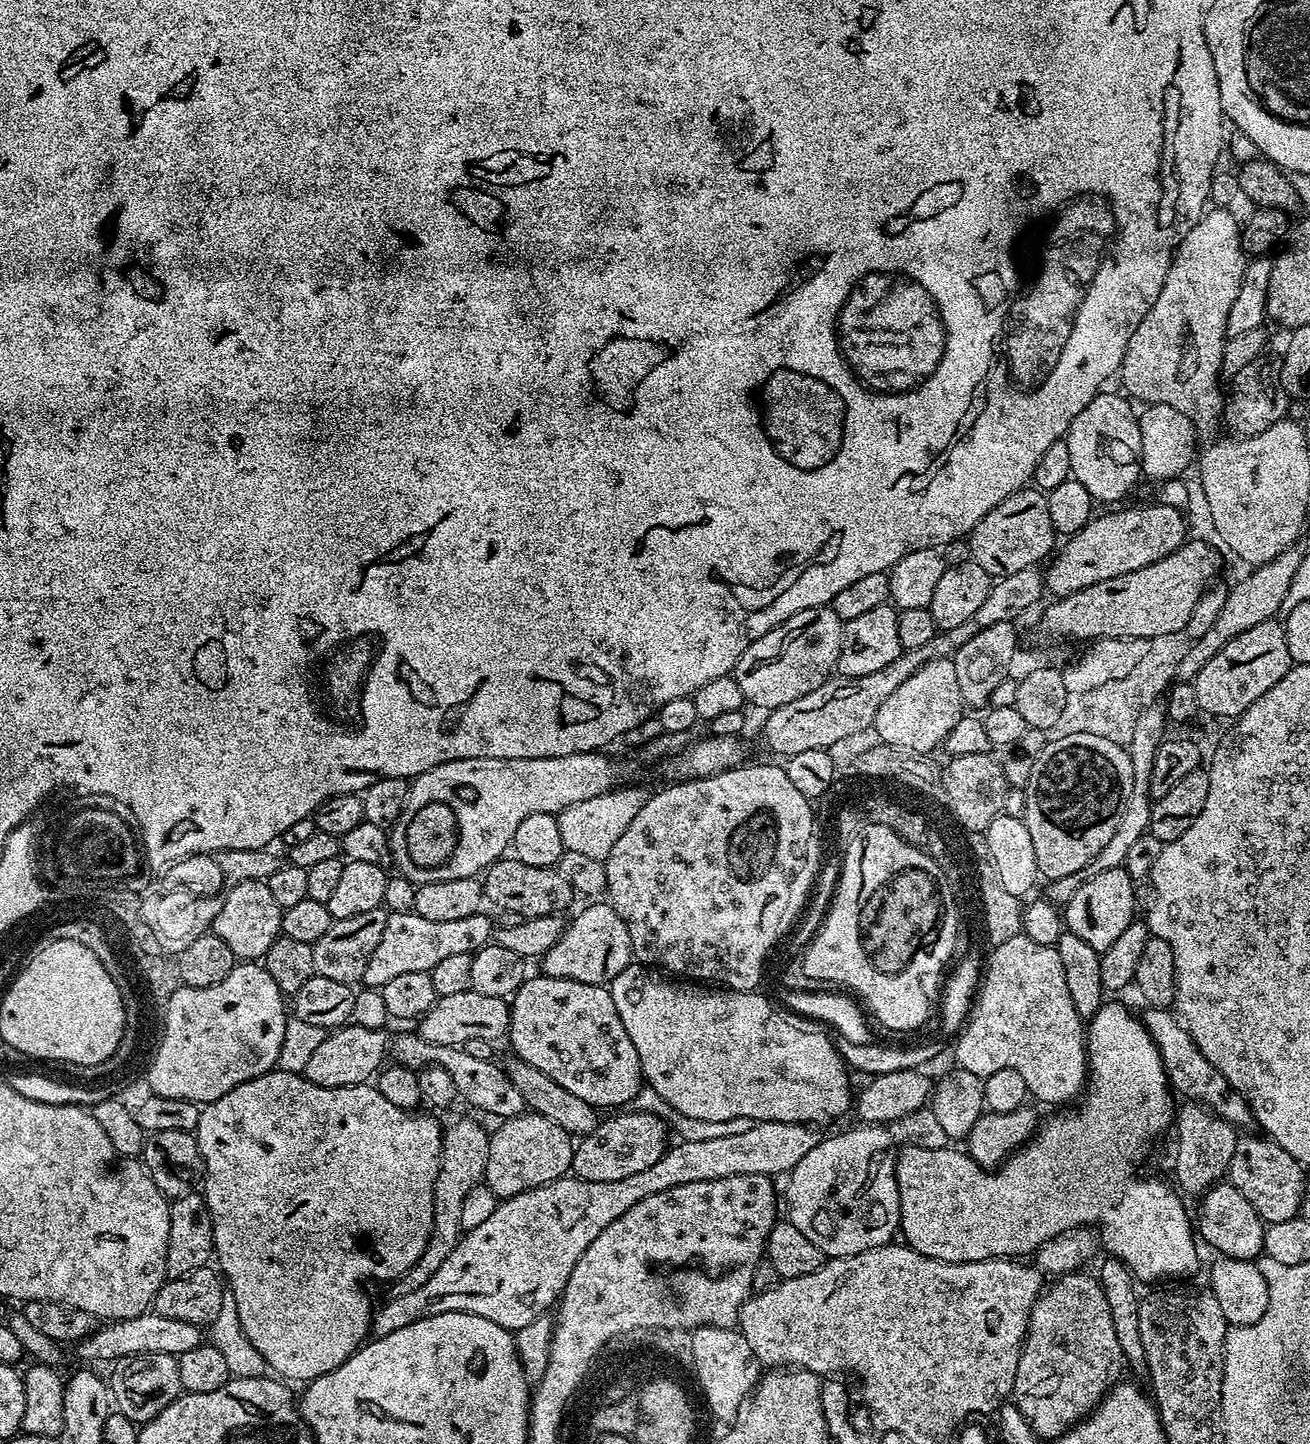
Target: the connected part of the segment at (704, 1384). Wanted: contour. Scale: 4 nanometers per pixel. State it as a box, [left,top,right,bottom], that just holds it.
[691,1326,760,1421]

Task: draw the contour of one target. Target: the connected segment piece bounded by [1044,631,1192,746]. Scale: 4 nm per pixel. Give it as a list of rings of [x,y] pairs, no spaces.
[[[1187,631],[1156,635],[1150,642],[1150,649],[1145,657],[1125,677],[1106,682],[1092,690],[1068,692],[1061,717],[1057,719],[1056,725],[1044,732],[1047,742],[1058,742],[1059,739],[1068,738],[1070,734],[1084,733],[1126,746],[1133,737],[1134,722],[1138,714],[1153,707],[1159,701],[1157,699],[1163,697],[1175,679],[1178,663],[1182,662],[1192,645]]]

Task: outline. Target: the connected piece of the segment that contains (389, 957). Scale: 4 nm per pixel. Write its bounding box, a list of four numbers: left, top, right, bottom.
[363,910,494,990]

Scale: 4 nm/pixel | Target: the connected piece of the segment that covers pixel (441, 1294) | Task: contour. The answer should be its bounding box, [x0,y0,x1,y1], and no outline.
[371,1122,822,1335]

